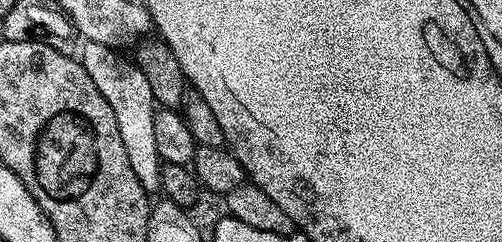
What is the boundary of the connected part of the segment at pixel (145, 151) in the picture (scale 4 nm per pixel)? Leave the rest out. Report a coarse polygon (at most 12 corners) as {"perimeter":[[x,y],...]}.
{"perimeter":[[84,40],[80,65],[110,102],[126,158],[160,192],[150,81],[117,49]]}

